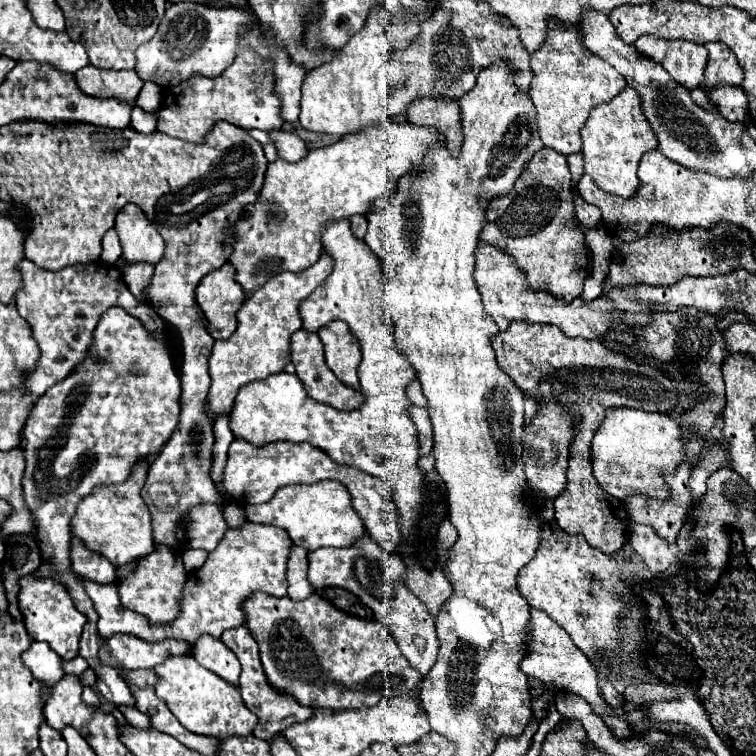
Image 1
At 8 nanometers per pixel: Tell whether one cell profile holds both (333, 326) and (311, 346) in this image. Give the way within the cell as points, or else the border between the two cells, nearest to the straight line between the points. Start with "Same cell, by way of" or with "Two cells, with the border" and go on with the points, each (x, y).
Two cells, with the border (317, 332), (324, 346), (324, 357), (326, 358), (328, 369), (331, 369), (332, 373), (344, 385), (354, 388), (356, 391), (361, 390)

